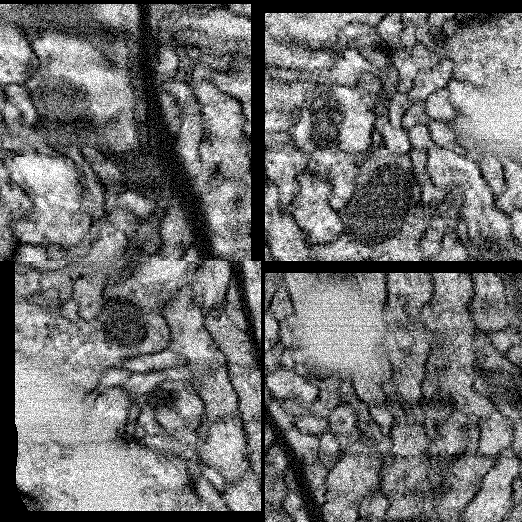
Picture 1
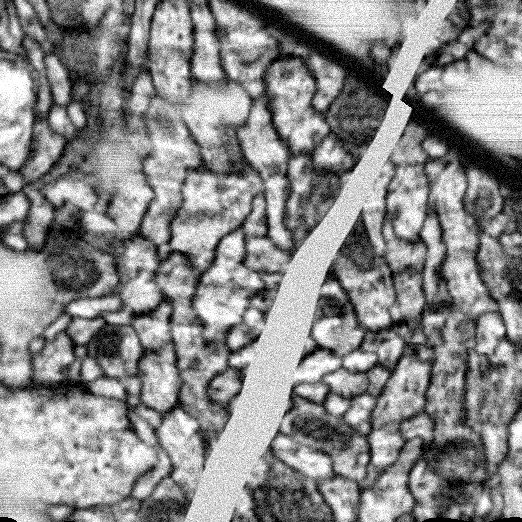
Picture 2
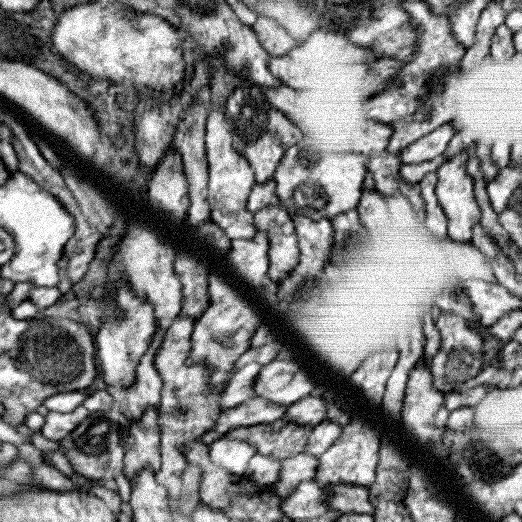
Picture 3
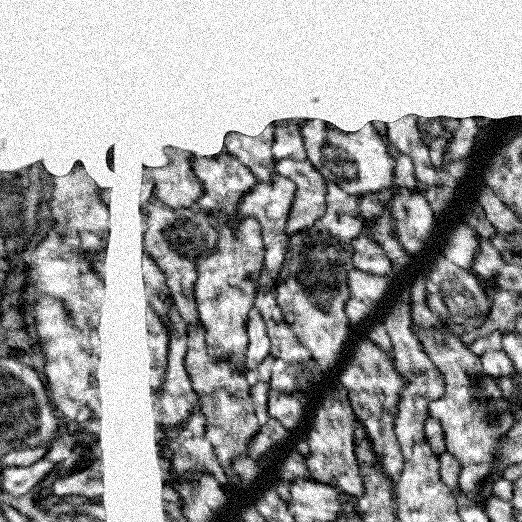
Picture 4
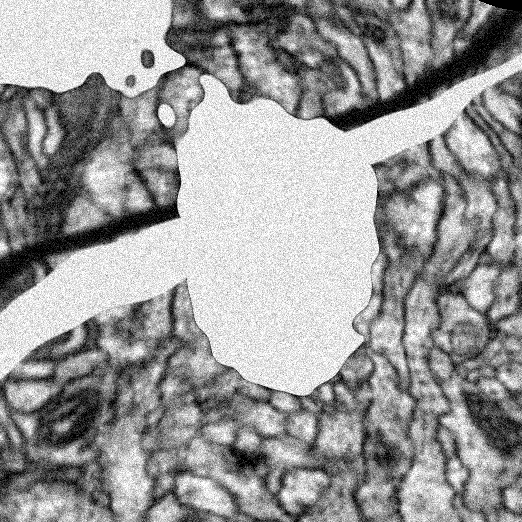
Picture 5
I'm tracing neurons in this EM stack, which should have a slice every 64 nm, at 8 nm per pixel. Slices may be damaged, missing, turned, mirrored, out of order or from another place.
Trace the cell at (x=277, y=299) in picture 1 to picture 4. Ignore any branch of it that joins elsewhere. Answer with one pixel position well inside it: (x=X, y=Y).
(x=267, y=304)

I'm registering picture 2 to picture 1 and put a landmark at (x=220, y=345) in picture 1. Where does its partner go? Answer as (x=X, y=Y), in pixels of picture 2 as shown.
(x=167, y=296)

